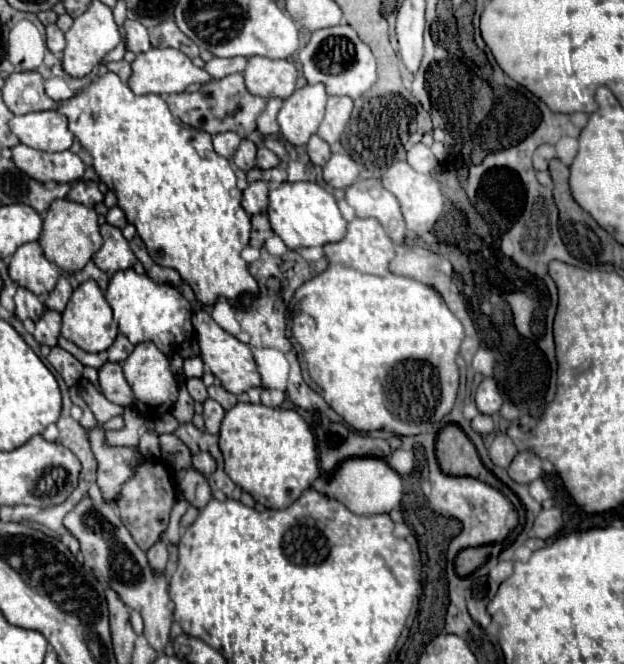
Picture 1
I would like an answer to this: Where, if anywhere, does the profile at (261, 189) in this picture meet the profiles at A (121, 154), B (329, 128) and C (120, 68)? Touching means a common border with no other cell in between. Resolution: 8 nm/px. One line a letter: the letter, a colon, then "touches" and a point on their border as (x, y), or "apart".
A: touches (241, 205)
B: apart
C: apart

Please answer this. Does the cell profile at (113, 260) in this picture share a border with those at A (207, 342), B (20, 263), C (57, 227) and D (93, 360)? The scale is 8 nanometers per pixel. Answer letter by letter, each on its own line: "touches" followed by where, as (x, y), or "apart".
A: apart
B: apart
C: touches (101, 245)
D: apart

